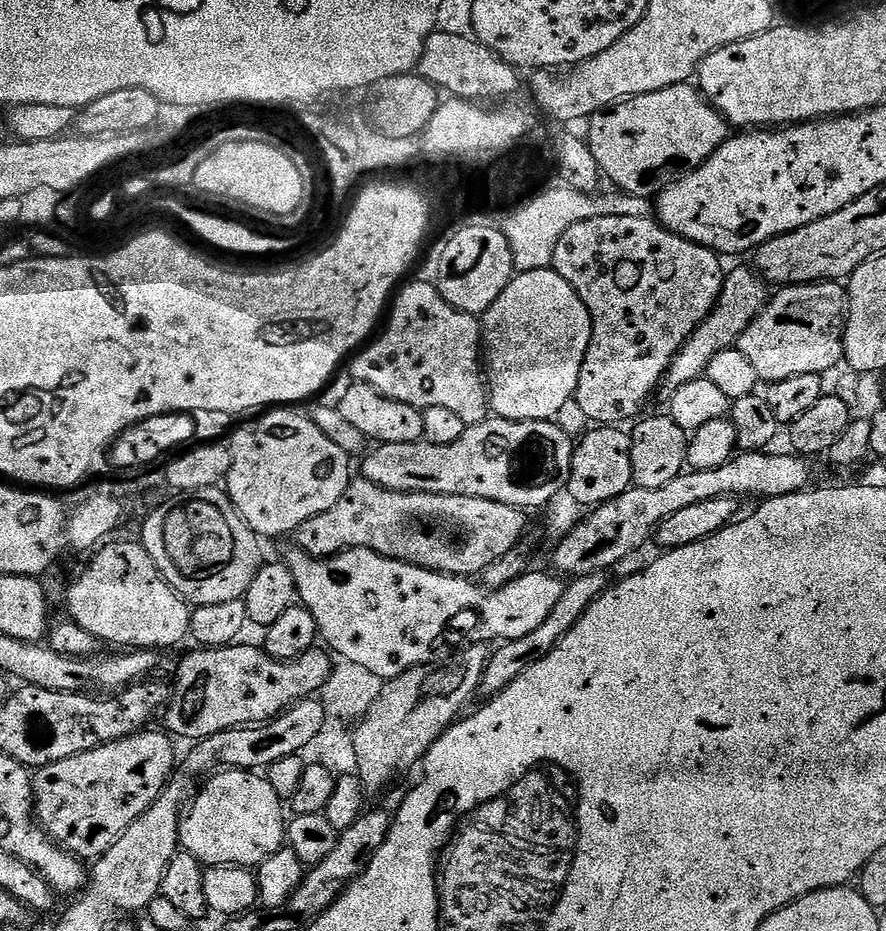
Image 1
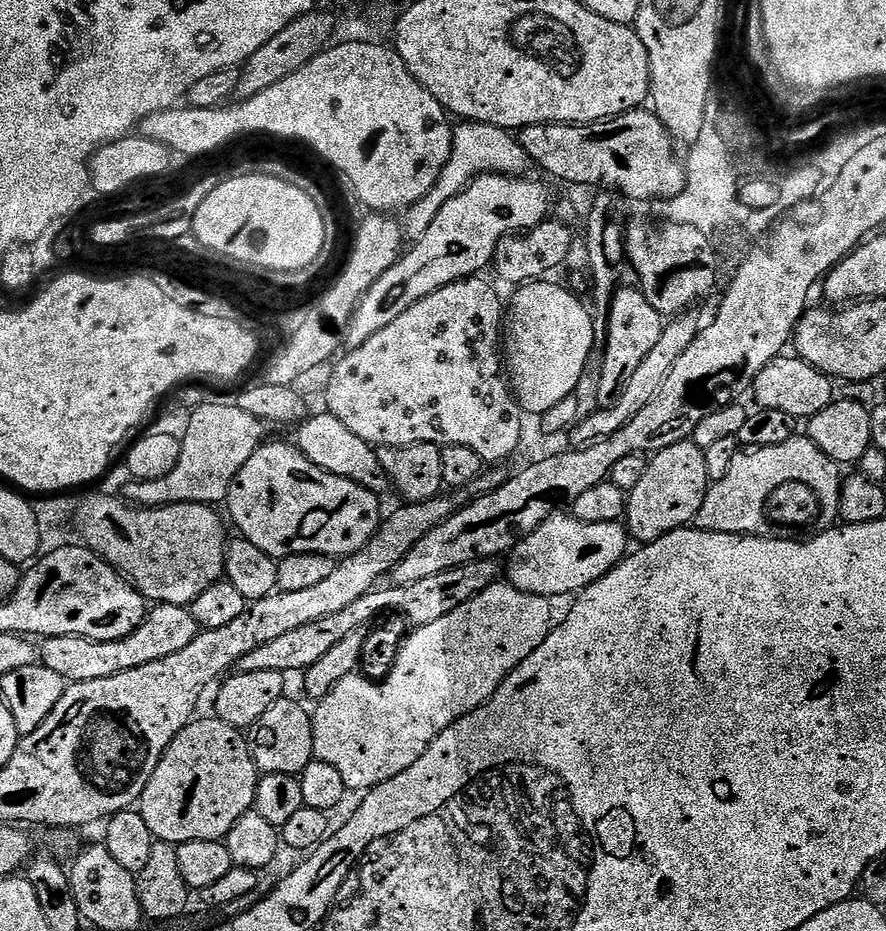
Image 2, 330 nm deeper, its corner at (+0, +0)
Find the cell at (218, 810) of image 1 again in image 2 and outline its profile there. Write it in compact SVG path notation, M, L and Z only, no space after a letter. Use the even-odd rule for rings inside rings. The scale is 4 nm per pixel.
M209 718L209 720L193 719L176 735L174 742L164 751L164 757L158 762L158 766L154 770L154 774L150 778L150 782L146 782L146 790L141 794L138 801L138 811L140 817L146 822L146 826L150 826L153 837L156 840L165 840L168 844L185 844L186 842L194 842L195 840L224 840L228 835L228 831L234 826L234 822L238 822L238 818L242 818L242 814L253 811L256 802L256 782L258 773L256 764L252 760L252 755L248 749L248 742L245 733L241 729L230 726L226 722Z

